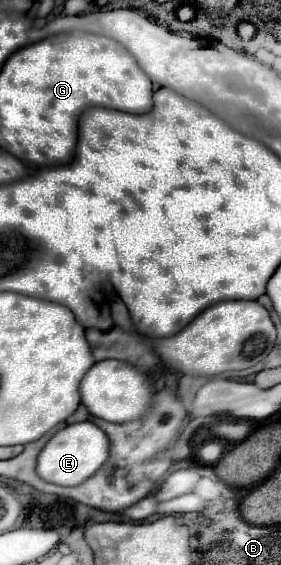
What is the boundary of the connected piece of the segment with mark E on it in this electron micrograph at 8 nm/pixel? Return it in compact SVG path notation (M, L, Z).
M82 421L82 423L74 423L74 425L64 427L46 443L42 453L38 455L36 471L48 483L74 487L74 485L84 483L98 469L102 469L104 463L108 461L108 457L110 457L108 435L98 425L94 425L92 421Z

